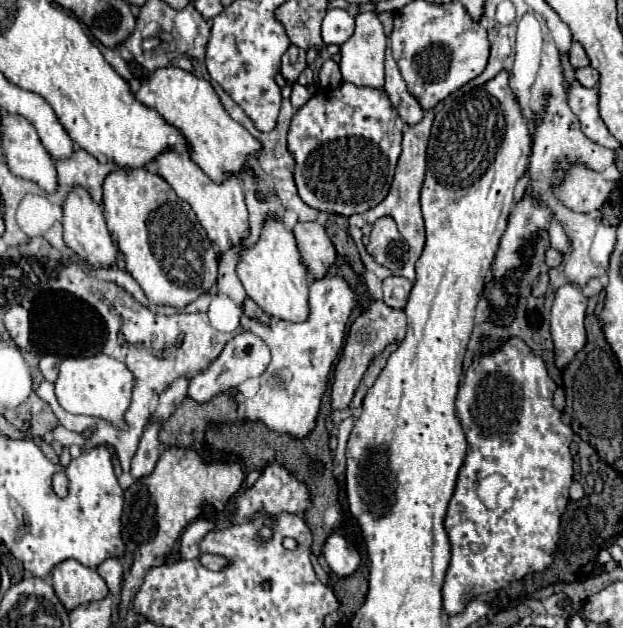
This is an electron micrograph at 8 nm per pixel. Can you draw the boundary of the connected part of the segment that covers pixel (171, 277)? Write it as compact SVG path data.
M146 169L112 171L104 181L102 205L108 231L112 233L112 237L118 243L118 249L124 255L126 271L138 281L152 305L172 305L182 309L216 285L218 253L212 241L206 237L206 231L198 223L198 217L192 211L192 207L186 201L182 201L160 175L150 173Z

